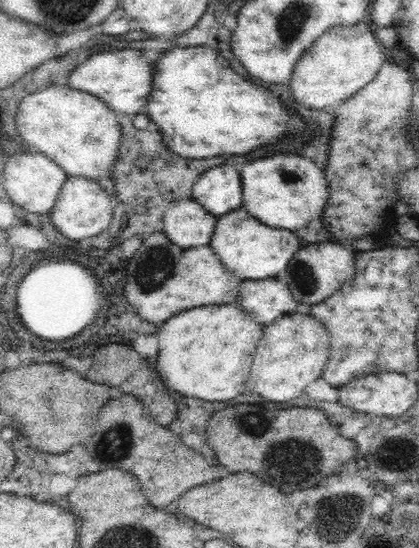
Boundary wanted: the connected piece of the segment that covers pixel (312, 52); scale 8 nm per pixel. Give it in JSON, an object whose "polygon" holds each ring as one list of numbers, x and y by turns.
{"polygon":[[367,20,350,26,336,25,315,39,297,60,289,87,297,103,334,113,335,104,349,99,365,87,389,57,376,33,369,28]]}

